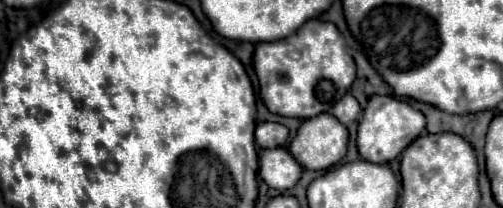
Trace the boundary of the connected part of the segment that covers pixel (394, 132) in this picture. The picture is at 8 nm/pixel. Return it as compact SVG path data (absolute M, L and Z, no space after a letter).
M375 95L369 99L363 117L359 121L357 133L357 149L365 161L371 163L389 163L401 155L401 151L411 145L419 135L425 133L425 115L413 109L409 103L403 103L395 97Z

